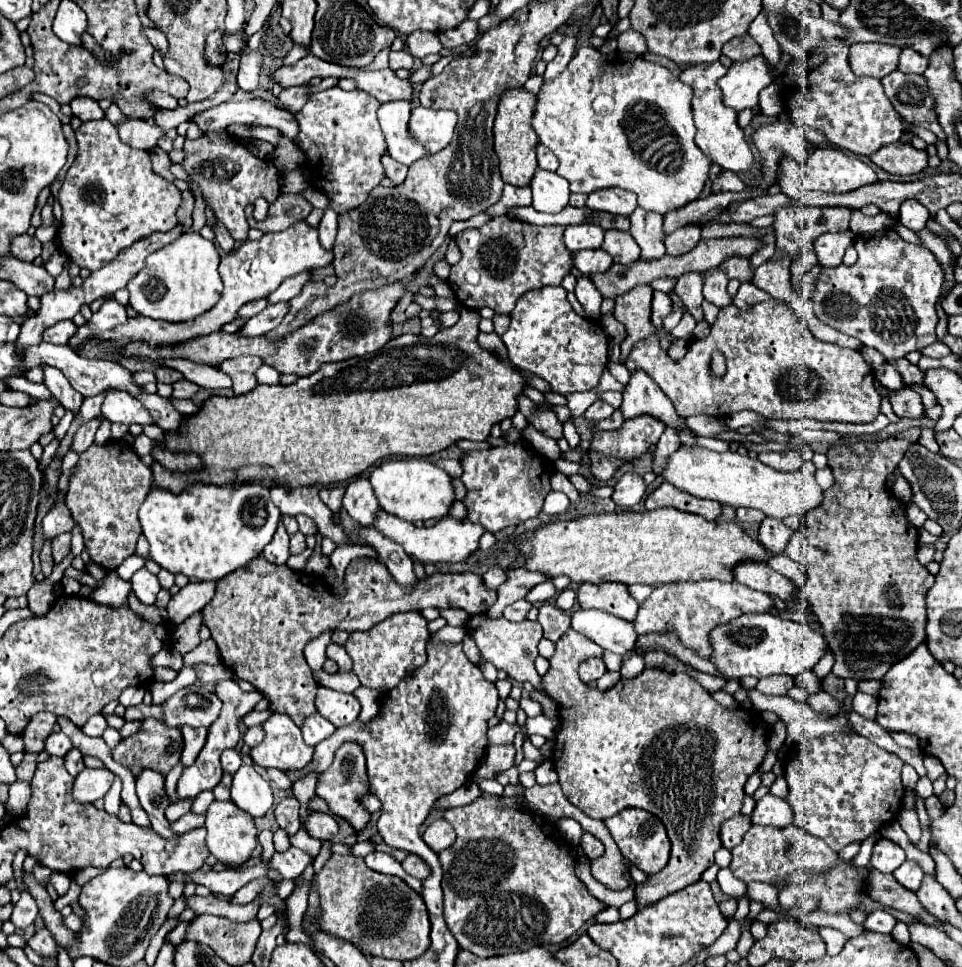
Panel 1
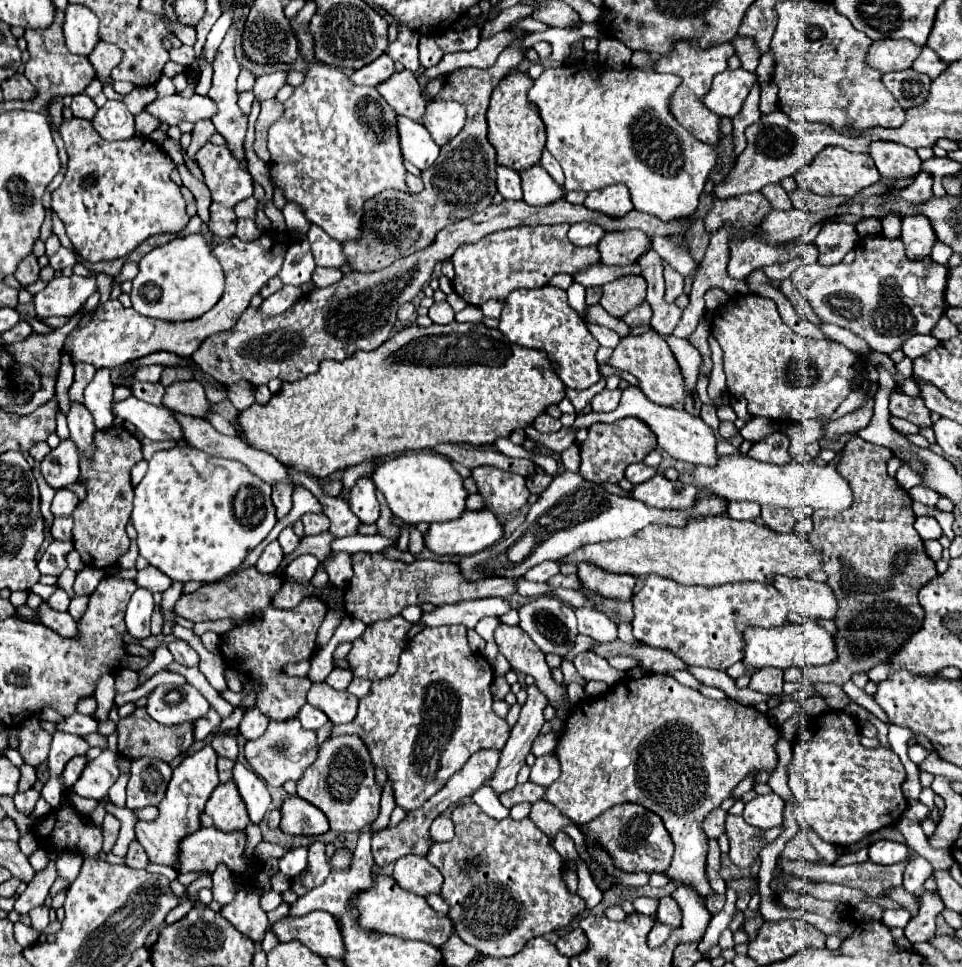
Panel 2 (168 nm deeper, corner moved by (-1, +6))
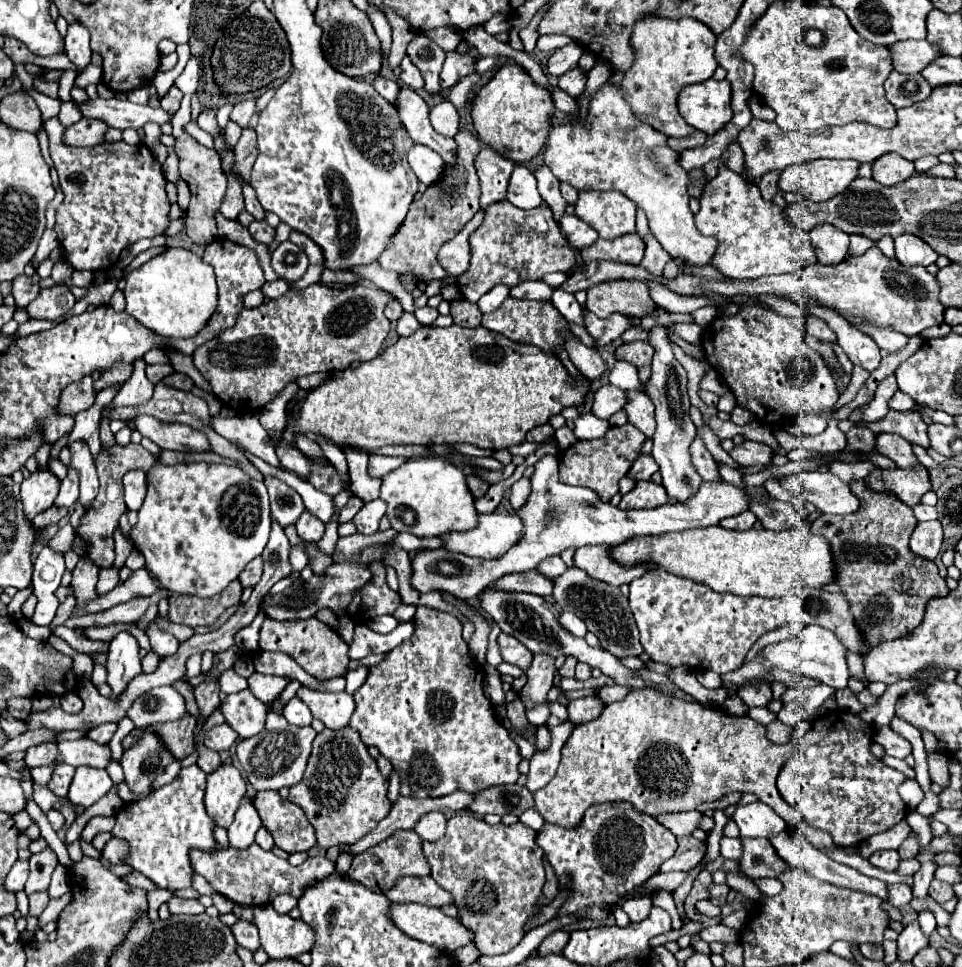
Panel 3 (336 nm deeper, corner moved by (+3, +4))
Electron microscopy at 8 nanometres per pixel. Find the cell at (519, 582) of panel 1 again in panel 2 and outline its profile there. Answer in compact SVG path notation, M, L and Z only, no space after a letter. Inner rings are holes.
M542 562L532 566L524 578L530 582L548 582L552 576L556 576L560 572L560 564L558 562Z

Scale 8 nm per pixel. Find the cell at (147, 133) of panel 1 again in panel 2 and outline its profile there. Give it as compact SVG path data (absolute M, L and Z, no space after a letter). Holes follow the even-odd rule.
M108 100L92 118L96 132L104 136L104 140L128 140L136 134L134 114L126 108L124 102Z

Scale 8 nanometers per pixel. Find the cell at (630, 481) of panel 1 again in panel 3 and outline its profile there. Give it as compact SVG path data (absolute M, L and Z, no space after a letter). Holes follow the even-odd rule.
M640 454L640 456L636 458L636 462L632 464L628 476L634 478L634 480L650 480L650 476L652 476L656 470L658 470L656 460L654 460L652 456L648 456L648 454Z

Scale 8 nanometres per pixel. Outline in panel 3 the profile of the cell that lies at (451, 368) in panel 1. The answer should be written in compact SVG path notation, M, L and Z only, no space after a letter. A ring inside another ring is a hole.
M452 324L450 328L430 328L430 326L420 326L412 336L408 338L398 338L398 342L394 346L388 346L380 356L376 356L374 360L362 362L358 368L346 368L342 372L332 372L332 378L316 388L308 392L308 398L302 402L302 406L298 408L296 416L288 416L288 426L284 430L284 440L278 444L286 444L286 446L294 446L294 436L292 432L302 432L302 434L322 434L330 440L334 440L336 446L358 446L358 448L382 448L388 444L456 444L456 442L468 442L474 444L478 448L492 448L492 450L502 450L502 448L510 448L514 444L522 444L526 438L526 432L532 430L534 426L546 424L550 420L550 416L560 414L564 408L568 406L582 406L586 402L586 394L590 390L590 382L586 378L574 378L566 366L550 352L544 352L532 344L520 344L520 342L512 342L502 334L484 330L480 328L462 328Z

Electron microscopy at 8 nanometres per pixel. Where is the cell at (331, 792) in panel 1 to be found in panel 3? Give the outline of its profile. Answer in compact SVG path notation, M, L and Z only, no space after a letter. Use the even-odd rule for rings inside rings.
M350 726L340 730L324 728L320 734L316 734L304 778L300 780L300 784L290 788L290 800L298 804L304 810L306 818L312 822L316 830L316 846L320 850L328 850L336 844L352 844L360 840L364 834L376 828L376 824L384 816L388 816L392 808L392 802L388 800L388 778L380 774L376 760L368 754L368 748L360 740L360 734Z

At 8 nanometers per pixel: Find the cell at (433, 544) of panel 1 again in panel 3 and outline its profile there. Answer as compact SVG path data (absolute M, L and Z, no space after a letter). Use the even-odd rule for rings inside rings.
M480 514L476 530L464 534L446 534L444 548L466 556L496 560L502 558L524 536L524 524L518 514Z

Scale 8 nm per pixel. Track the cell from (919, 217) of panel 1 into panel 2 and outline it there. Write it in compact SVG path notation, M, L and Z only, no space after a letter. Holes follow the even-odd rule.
M904 216L902 218L902 236L904 240L904 248L908 252L908 258L922 258L922 256L930 256L930 248L932 242L936 240L932 224L928 222L926 216Z

